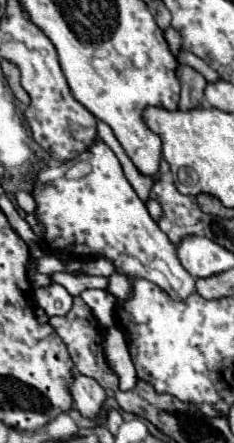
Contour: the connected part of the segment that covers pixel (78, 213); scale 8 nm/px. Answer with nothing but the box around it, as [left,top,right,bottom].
[34,139,196,301]

